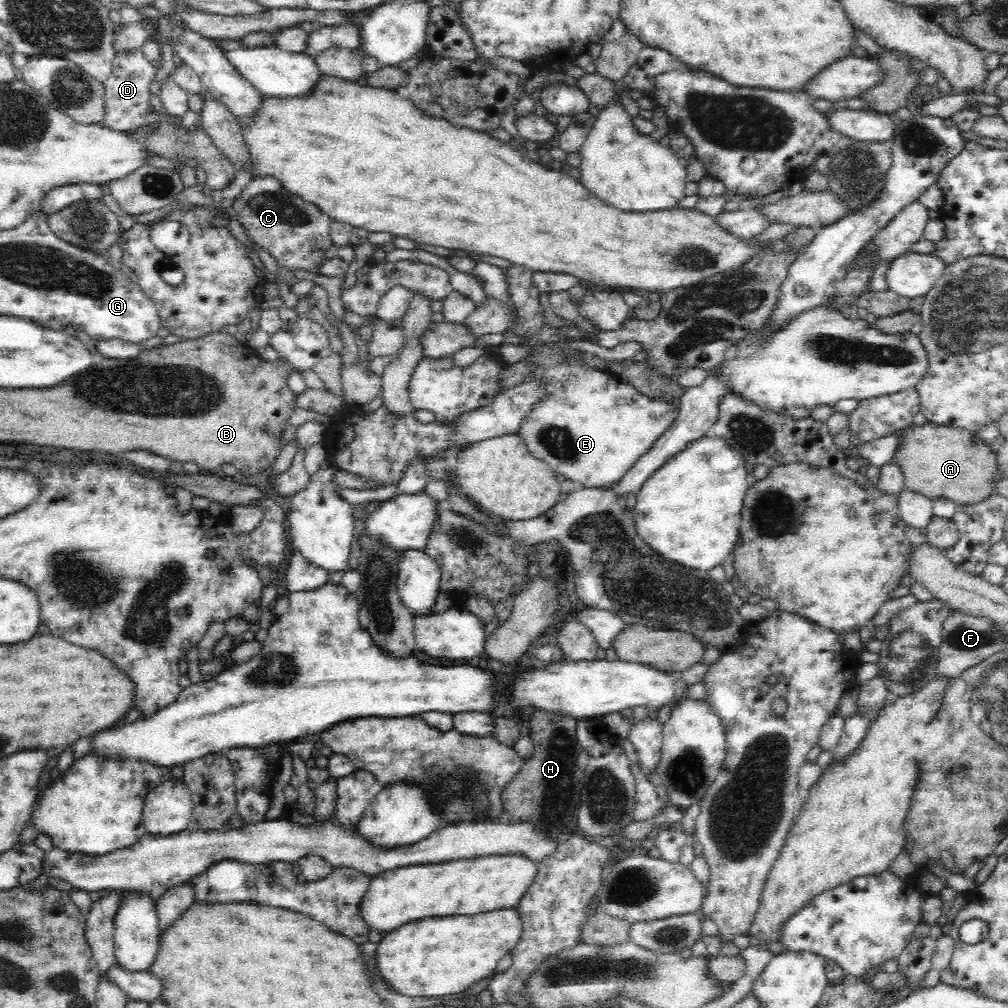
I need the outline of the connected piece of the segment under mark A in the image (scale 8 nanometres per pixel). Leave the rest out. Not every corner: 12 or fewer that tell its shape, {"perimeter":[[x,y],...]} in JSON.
{"perimeter":[[960,427],[905,430],[904,488],[958,508],[992,497],[996,453]]}

